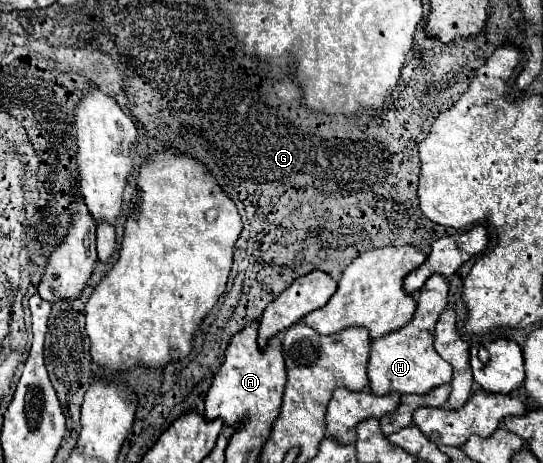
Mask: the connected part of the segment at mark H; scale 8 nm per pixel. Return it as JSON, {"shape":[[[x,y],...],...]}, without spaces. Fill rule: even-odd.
{"shape":[[[439,274],[431,276],[417,300],[417,310],[413,320],[403,326],[401,330],[395,330],[387,334],[385,338],[377,338],[371,342],[371,358],[369,358],[369,388],[373,394],[383,396],[383,394],[427,394],[429,390],[449,384],[451,382],[451,366],[435,352],[433,348],[433,334],[435,334],[435,324],[441,316],[441,312],[447,306],[447,280]]]}

